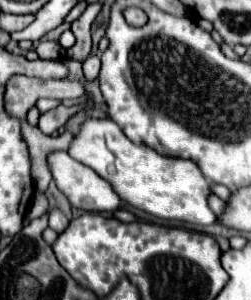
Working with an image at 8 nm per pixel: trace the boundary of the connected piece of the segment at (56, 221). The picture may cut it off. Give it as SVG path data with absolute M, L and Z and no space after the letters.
M59 208L49 210L49 228L53 228L55 232L63 232L67 224L69 224L69 218Z

